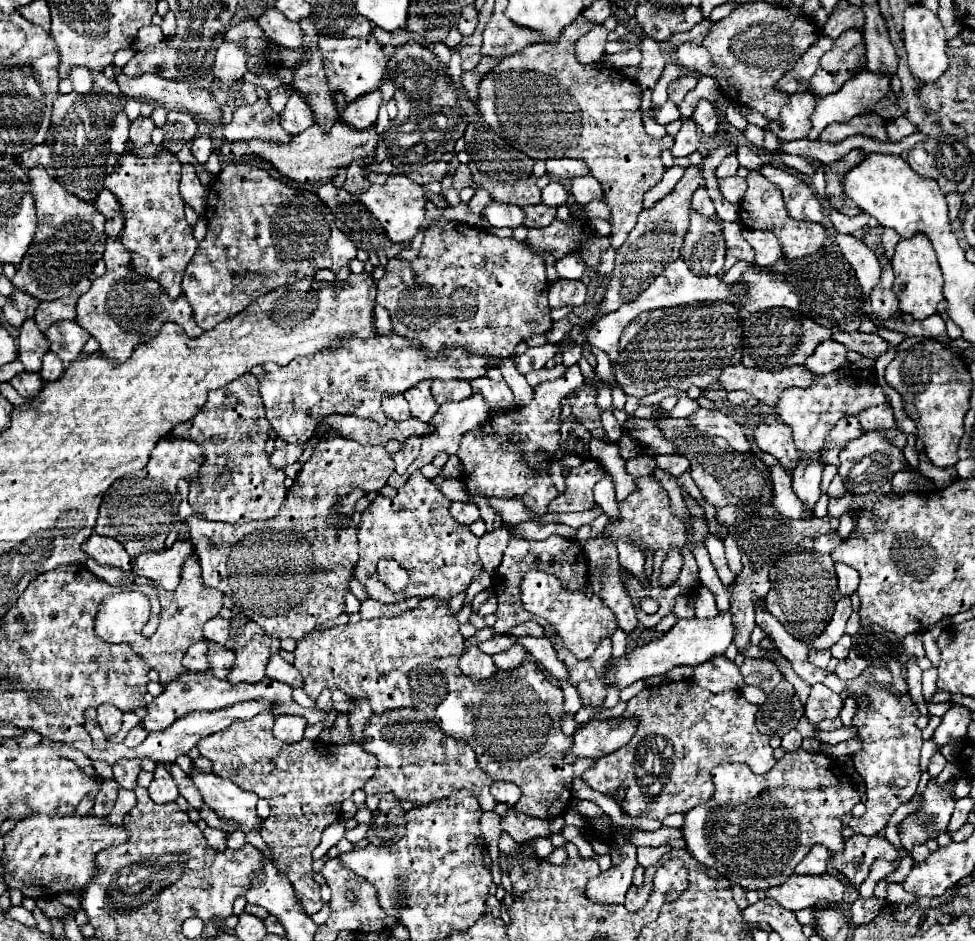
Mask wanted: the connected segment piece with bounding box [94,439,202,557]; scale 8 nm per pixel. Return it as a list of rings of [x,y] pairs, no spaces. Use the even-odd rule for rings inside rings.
[[[160,439],[150,455],[148,465],[136,475],[114,481],[102,497],[96,529],[98,535],[110,535],[118,539],[126,551],[134,557],[138,551],[160,551],[166,535],[172,531],[172,523],[178,521],[180,495],[176,483],[180,479],[196,479],[202,463],[202,449],[186,439]]]

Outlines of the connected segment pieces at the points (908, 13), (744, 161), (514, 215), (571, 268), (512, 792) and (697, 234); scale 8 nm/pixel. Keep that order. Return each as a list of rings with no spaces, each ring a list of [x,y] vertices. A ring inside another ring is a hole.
[[[914,3],[914,5],[906,7],[906,11],[904,11],[904,31],[902,33],[904,33],[902,35],[904,47],[908,53],[908,67],[910,67],[912,75],[922,83],[932,83],[934,79],[938,79],[948,67],[946,35],[944,35],[944,27],[942,27],[942,21],[938,19],[938,15],[932,13],[922,3]]]
[[[740,145],[738,147],[738,151],[736,151],[736,155],[738,155],[738,161],[740,161],[740,165],[744,165],[746,169],[756,169],[758,171],[758,167],[762,167],[764,163],[762,163],[762,159],[760,159],[760,153],[758,151],[754,151],[752,147],[748,147],[748,145]]]
[[[492,201],[482,211],[482,215],[494,227],[510,227],[510,229],[514,229],[514,227],[524,225],[524,221],[526,221],[526,213],[524,213],[522,207],[518,207],[518,205],[506,205],[506,203],[496,203],[496,201]]]
[[[578,251],[564,255],[562,259],[556,261],[556,271],[564,279],[582,279],[586,271],[586,263]]]
[[[494,781],[490,785],[490,793],[496,801],[502,801],[502,803],[508,803],[510,807],[520,799],[520,787],[510,783],[510,781]]]
[[[690,211],[690,227],[686,231],[682,257],[694,275],[716,275],[724,267],[726,241],[718,215],[706,217]]]

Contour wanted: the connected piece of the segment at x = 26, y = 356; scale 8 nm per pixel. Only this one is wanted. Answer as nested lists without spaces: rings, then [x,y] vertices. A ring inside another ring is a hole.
[[[26,319],[18,335],[18,359],[24,363],[26,371],[38,373],[42,367],[42,357],[48,351],[50,343],[42,331],[38,331],[34,319]]]

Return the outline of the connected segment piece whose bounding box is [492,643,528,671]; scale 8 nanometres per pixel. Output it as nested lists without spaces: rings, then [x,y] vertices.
[[[514,643],[508,651],[498,653],[498,655],[492,655],[492,659],[494,659],[494,663],[496,663],[496,667],[498,667],[498,669],[508,671],[508,669],[518,667],[518,665],[526,659],[526,655],[528,655],[526,647],[524,647],[524,645],[520,645],[520,643]]]

